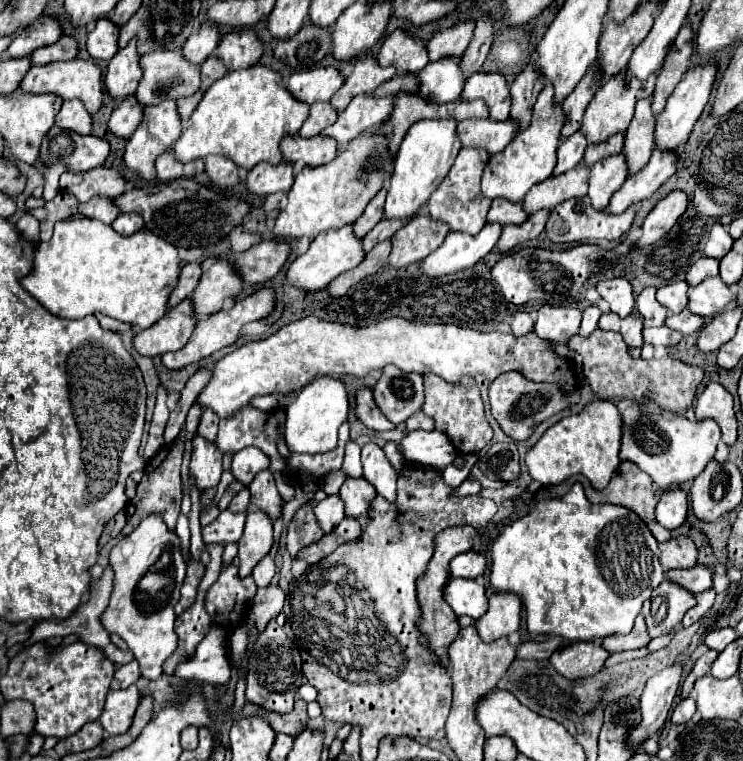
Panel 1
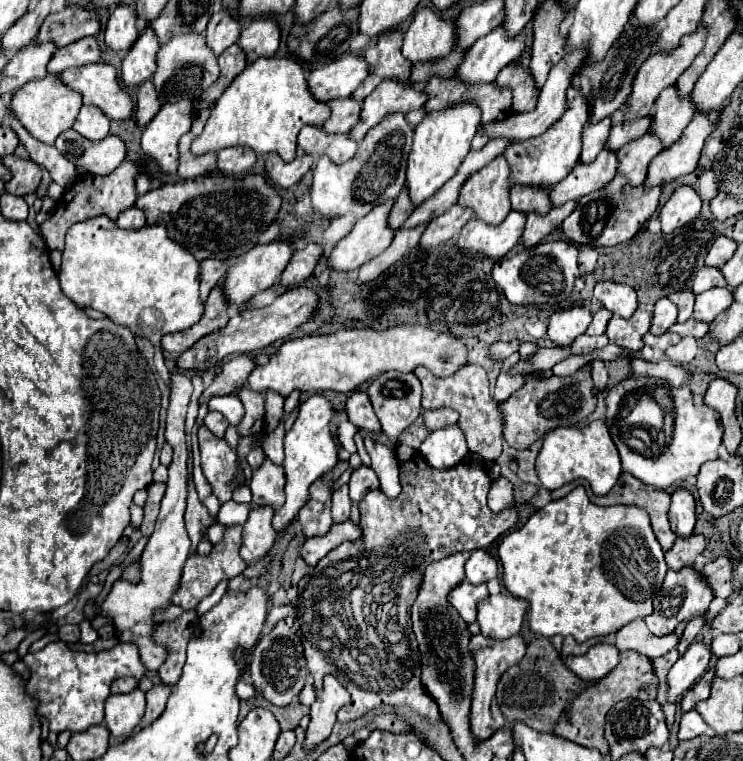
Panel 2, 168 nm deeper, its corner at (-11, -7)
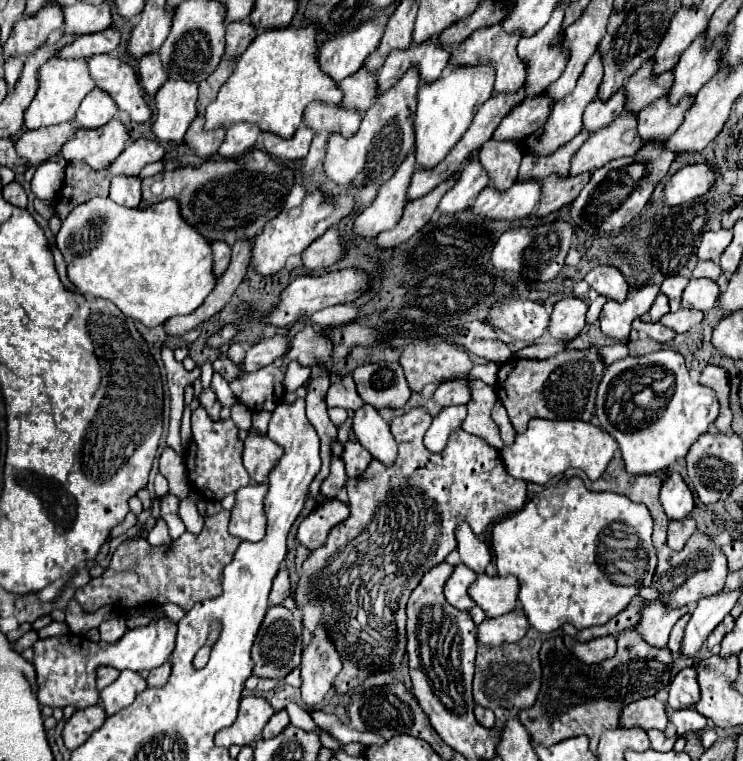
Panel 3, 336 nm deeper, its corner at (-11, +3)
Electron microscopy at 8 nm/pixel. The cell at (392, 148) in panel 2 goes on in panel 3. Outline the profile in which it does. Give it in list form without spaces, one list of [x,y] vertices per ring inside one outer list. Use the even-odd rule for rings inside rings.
[[[408,70],[388,92],[384,92],[374,106],[370,106],[362,118],[360,130],[352,138],[342,138],[340,134],[332,134],[328,138],[328,148],[324,156],[324,174],[340,188],[362,188],[370,180],[384,184],[396,168],[404,162],[404,158],[412,152],[414,146],[414,108],[416,108],[416,92],[418,92],[418,72]]]

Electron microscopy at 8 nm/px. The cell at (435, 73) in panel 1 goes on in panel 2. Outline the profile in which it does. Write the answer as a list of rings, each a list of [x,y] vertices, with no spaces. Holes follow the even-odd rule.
[[[500,24],[500,26],[496,26],[496,28],[492,30],[492,34],[486,34],[484,38],[476,40],[474,46],[468,48],[466,58],[464,58],[462,66],[458,68],[456,76],[462,78],[462,80],[466,80],[466,82],[474,82],[474,84],[492,82],[492,80],[496,80],[498,72],[500,72],[508,62],[520,58],[524,50],[526,50],[526,34],[520,32],[520,34],[516,34],[516,36],[510,36],[510,34],[506,32],[506,28]]]

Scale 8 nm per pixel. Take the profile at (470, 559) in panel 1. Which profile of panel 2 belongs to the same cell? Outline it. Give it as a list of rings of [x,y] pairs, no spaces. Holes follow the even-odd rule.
[[[474,550],[464,564],[466,582],[484,584],[498,576],[498,562],[484,550]]]

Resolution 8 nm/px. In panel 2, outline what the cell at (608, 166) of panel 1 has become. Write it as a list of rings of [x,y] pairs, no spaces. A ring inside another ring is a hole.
[[[652,130],[642,134],[640,138],[628,142],[618,150],[618,174],[624,174],[632,186],[640,186],[646,180],[646,170],[650,160],[662,150],[660,138]]]

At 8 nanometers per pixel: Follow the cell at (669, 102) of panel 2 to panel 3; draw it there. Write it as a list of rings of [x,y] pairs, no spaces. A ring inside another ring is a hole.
[[[698,36],[688,52],[682,54],[680,62],[674,68],[674,84],[668,92],[668,102],[678,104],[682,98],[694,98],[696,92],[716,74],[720,64],[720,52],[724,48],[724,40],[714,44],[708,52],[702,50],[704,40]]]

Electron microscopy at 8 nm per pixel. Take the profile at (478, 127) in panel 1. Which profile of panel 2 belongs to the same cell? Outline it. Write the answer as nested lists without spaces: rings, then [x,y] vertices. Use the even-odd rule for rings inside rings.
[[[578,48],[578,50],[568,52],[556,66],[552,66],[552,72],[548,74],[548,80],[546,80],[544,88],[540,90],[540,98],[538,98],[536,110],[524,112],[524,114],[512,114],[512,116],[508,116],[508,118],[500,120],[500,122],[482,124],[484,130],[490,134],[490,138],[494,138],[494,136],[506,136],[506,138],[510,138],[510,140],[514,140],[514,142],[522,142],[522,140],[528,140],[528,138],[532,138],[532,136],[540,136],[548,126],[552,126],[552,124],[568,110],[566,90],[570,88],[574,74],[582,68],[586,56],[588,56],[588,52],[586,52],[584,48]]]

